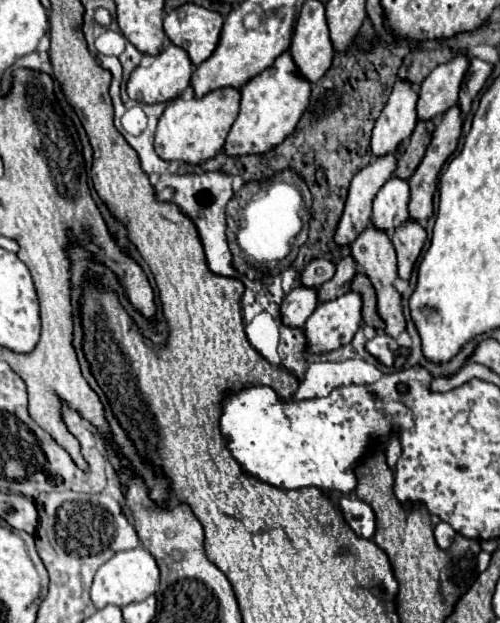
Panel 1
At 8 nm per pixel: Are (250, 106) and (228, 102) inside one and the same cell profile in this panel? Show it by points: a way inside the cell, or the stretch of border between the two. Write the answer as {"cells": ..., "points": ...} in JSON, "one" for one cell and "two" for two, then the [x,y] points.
{"cells":"two","points":[[223,150],[225,140],[231,131],[231,126],[239,115],[240,89]]}

